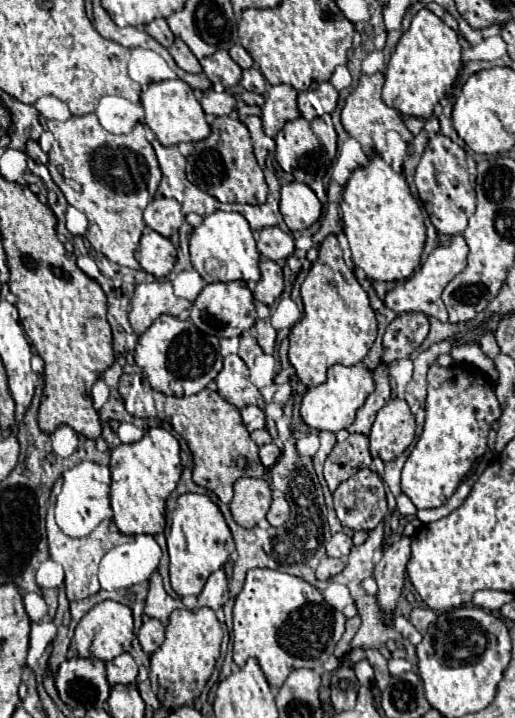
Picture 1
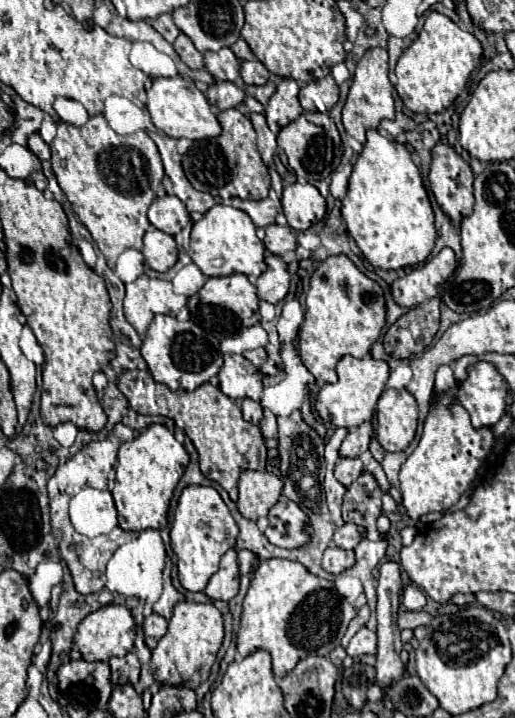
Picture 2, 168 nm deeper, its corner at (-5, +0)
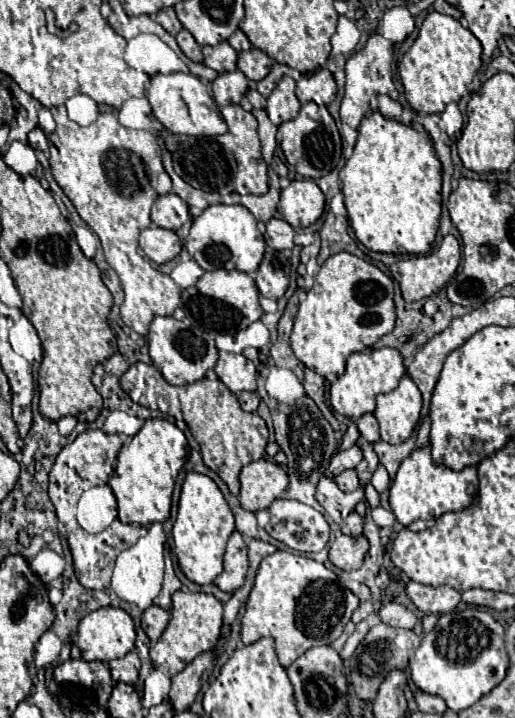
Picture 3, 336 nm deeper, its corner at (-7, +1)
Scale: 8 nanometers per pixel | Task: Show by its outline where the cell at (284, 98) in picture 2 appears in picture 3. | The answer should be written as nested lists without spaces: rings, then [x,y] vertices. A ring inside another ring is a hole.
[[[284,76],[276,88],[272,90],[272,94],[268,96],[268,104],[266,104],[266,112],[268,118],[272,120],[272,124],[280,126],[286,120],[296,118],[296,114],[300,112],[300,102],[294,94],[296,82],[292,76]]]

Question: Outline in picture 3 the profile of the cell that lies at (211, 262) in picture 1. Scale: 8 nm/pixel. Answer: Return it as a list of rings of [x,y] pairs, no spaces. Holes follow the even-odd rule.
[[[214,204],[208,206],[198,218],[194,218],[190,234],[184,242],[188,254],[204,268],[204,270],[240,270],[246,274],[254,274],[256,266],[264,256],[264,236],[256,226],[256,218],[244,206],[226,206]]]

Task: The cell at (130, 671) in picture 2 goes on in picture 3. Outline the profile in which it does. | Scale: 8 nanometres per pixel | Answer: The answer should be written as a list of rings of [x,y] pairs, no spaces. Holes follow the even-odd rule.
[[[128,652],[124,658],[110,660],[110,674],[114,682],[136,684],[138,672],[140,672],[140,660],[136,652]]]

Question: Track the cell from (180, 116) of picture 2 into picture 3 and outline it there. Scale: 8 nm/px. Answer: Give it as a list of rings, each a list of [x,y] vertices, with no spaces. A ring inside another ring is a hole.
[[[172,72],[172,74],[154,74],[150,78],[150,88],[146,92],[152,114],[164,124],[166,130],[174,134],[186,134],[186,136],[216,136],[224,134],[228,130],[224,126],[224,118],[214,102],[214,98],[208,94],[208,88],[192,74],[184,72]]]

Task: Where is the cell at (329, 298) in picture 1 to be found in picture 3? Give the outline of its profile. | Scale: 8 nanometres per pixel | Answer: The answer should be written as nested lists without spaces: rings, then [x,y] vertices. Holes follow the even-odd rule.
[[[338,252],[330,256],[298,306],[290,346],[294,356],[320,376],[344,374],[346,358],[352,352],[370,348],[378,338],[388,334],[396,322],[394,282],[374,264],[350,254]]]

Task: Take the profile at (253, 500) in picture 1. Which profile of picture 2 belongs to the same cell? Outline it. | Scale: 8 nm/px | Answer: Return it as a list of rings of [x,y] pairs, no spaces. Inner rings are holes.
[[[244,471],[238,481],[238,491],[238,511],[246,519],[256,521],[266,517],[270,507],[278,501],[282,493],[282,479],[268,471]]]

